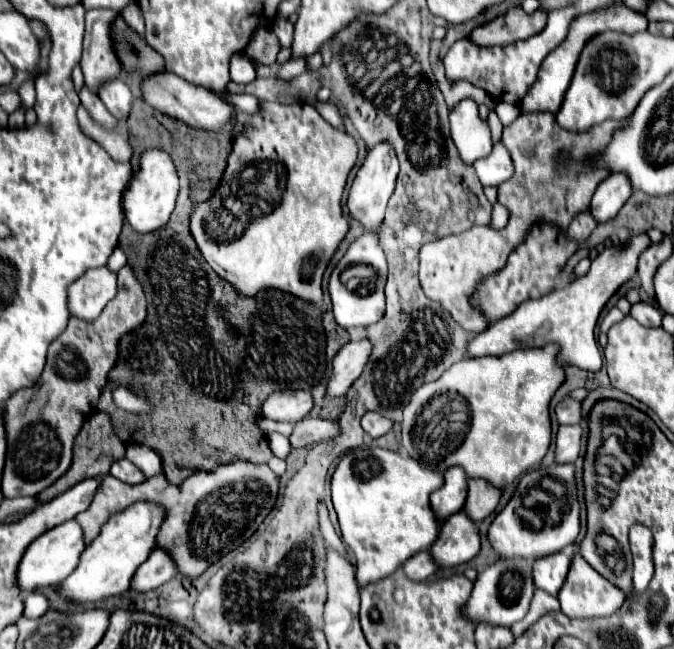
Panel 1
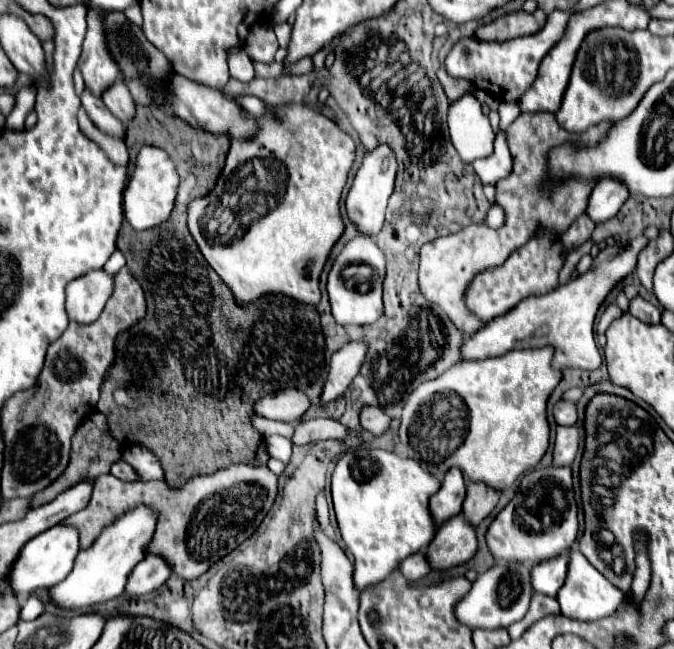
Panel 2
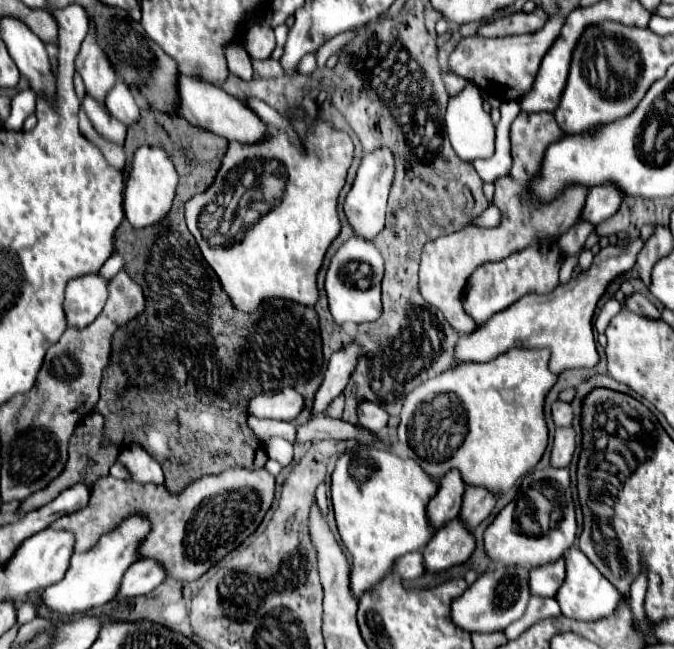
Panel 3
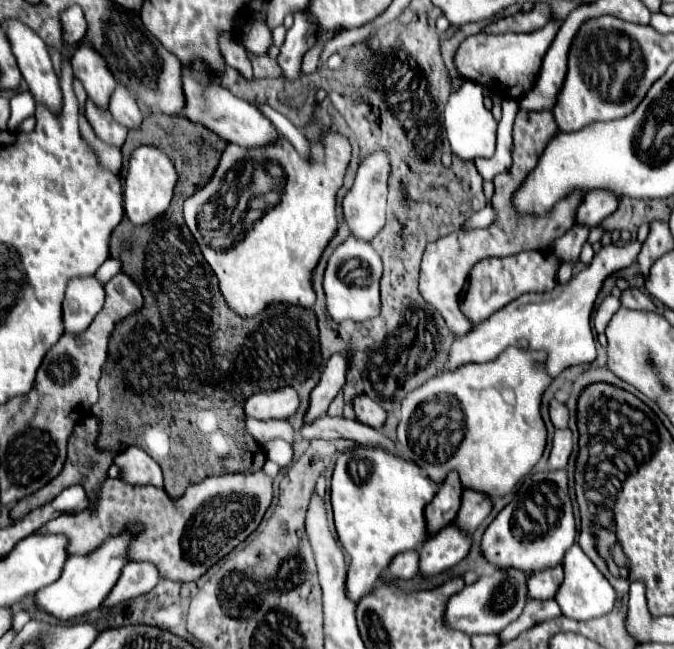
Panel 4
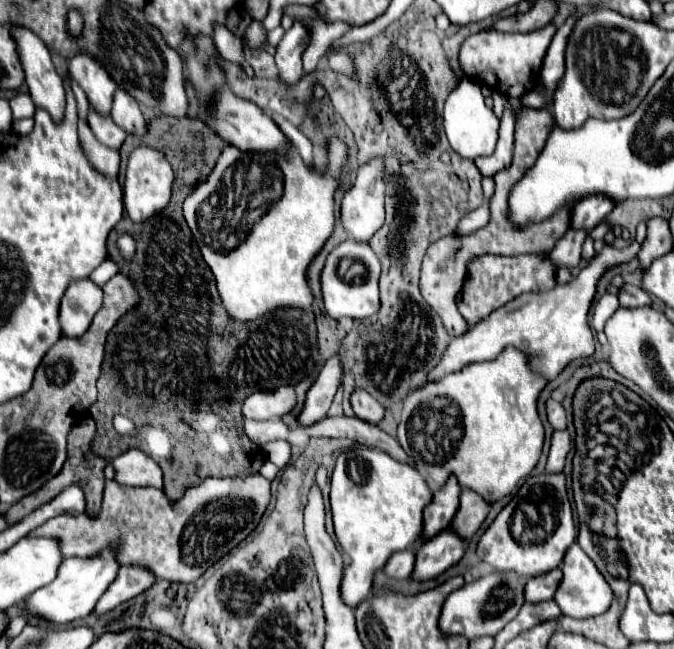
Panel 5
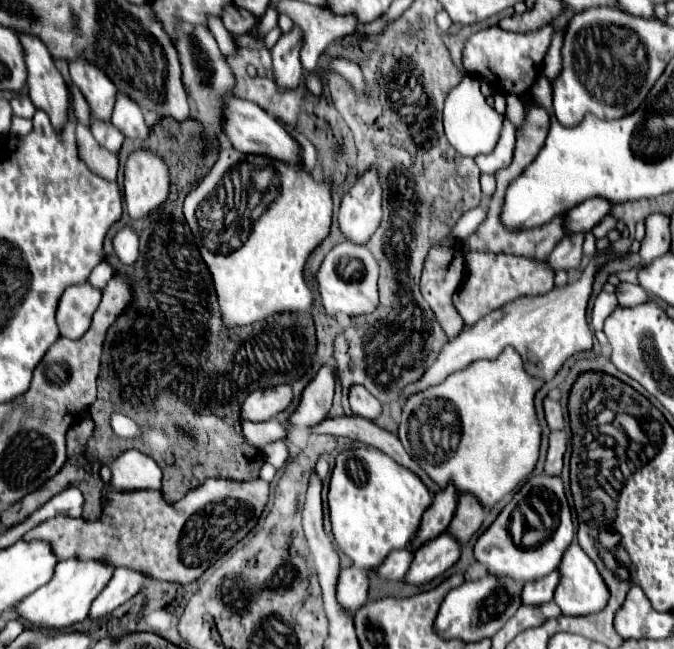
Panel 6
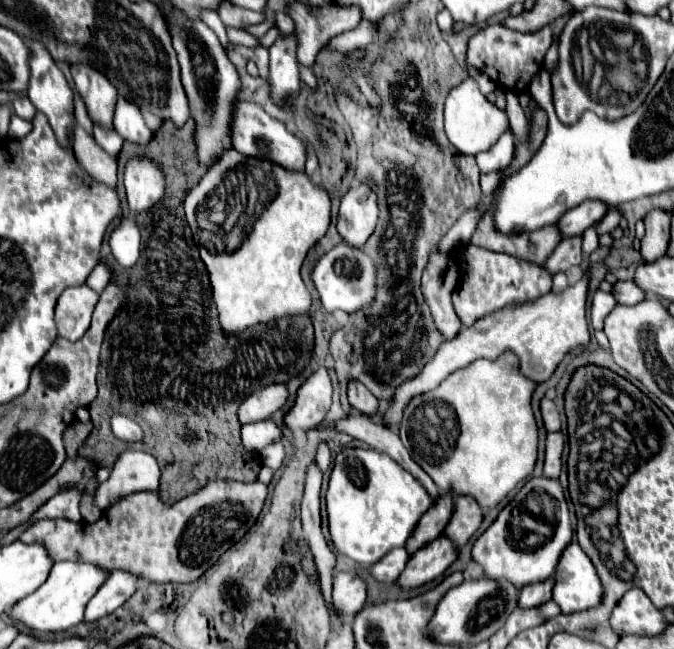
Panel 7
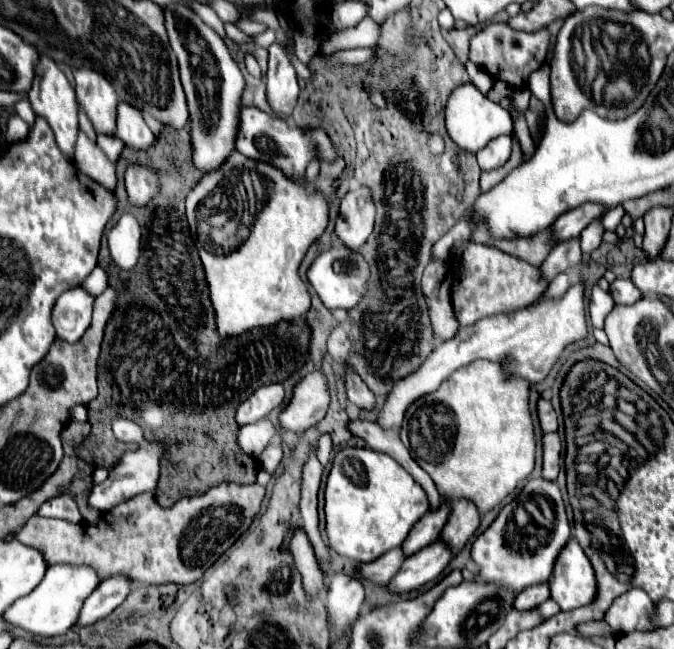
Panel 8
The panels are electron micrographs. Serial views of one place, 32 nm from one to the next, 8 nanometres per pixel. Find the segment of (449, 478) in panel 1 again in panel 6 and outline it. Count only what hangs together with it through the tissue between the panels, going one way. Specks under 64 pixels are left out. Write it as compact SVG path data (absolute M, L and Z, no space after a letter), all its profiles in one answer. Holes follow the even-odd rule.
M448 484L448 488L434 494L432 504L424 512L422 526L416 534L416 540L412 542L414 548L418 548L420 544L424 544L448 530L448 524L452 522L452 516L456 510L456 502L458 502L458 492L456 492L454 484Z

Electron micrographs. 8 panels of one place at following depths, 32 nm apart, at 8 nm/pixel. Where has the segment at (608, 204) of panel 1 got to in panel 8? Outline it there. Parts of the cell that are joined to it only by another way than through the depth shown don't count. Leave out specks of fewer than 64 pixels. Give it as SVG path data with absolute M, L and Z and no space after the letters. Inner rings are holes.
M584 204L572 212L564 212L564 216L560 216L552 224L556 240L560 242L560 240L580 236L584 226L588 226L592 220L598 220L602 214L604 214L604 208L600 208L600 204Z

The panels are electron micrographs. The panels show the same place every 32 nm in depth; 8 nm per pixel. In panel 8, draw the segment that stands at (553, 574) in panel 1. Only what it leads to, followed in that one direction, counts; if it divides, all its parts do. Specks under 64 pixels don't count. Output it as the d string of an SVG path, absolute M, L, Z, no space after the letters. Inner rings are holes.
M540 584L540 586L530 586L530 588L524 588L524 592L520 592L514 600L514 608L518 610L530 610L530 608L536 608L540 606L544 600L550 598L550 592L548 592L548 584Z

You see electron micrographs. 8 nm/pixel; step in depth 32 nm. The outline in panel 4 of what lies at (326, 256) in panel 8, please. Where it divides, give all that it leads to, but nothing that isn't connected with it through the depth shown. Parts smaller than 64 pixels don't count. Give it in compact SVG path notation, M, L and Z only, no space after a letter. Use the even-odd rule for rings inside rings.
M350 236L344 244L340 244L334 250L324 272L324 292L326 292L326 306L330 316L336 322L342 320L364 322L376 318L380 314L380 290L378 290L380 276L382 276L380 254L372 248L370 242L356 240L354 236Z

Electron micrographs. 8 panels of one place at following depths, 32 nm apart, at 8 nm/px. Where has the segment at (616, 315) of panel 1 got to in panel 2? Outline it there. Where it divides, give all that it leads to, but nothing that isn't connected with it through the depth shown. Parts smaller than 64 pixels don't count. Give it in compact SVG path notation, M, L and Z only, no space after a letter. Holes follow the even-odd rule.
M610 304L610 306L604 310L604 314L600 316L600 320L598 320L598 332L604 334L604 332L608 330L608 326L610 326L616 318L620 318L620 316L622 316L622 310L620 310L616 304Z

